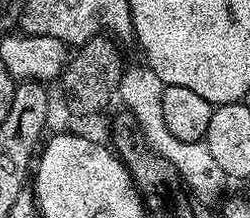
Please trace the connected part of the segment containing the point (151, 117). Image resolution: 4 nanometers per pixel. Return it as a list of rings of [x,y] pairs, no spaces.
[[[147,66],[141,68],[126,67],[121,73],[121,80],[117,83],[116,95],[121,96],[125,103],[124,111],[133,117],[138,133],[143,142],[158,155],[169,161],[177,170],[183,184],[199,199],[209,200],[213,194],[217,193],[223,182],[226,183],[225,172],[221,171],[215,158],[211,155],[211,150],[202,140],[185,142],[183,139],[175,138],[166,128],[163,122],[163,106],[161,105],[161,95],[166,88],[159,74]]]

